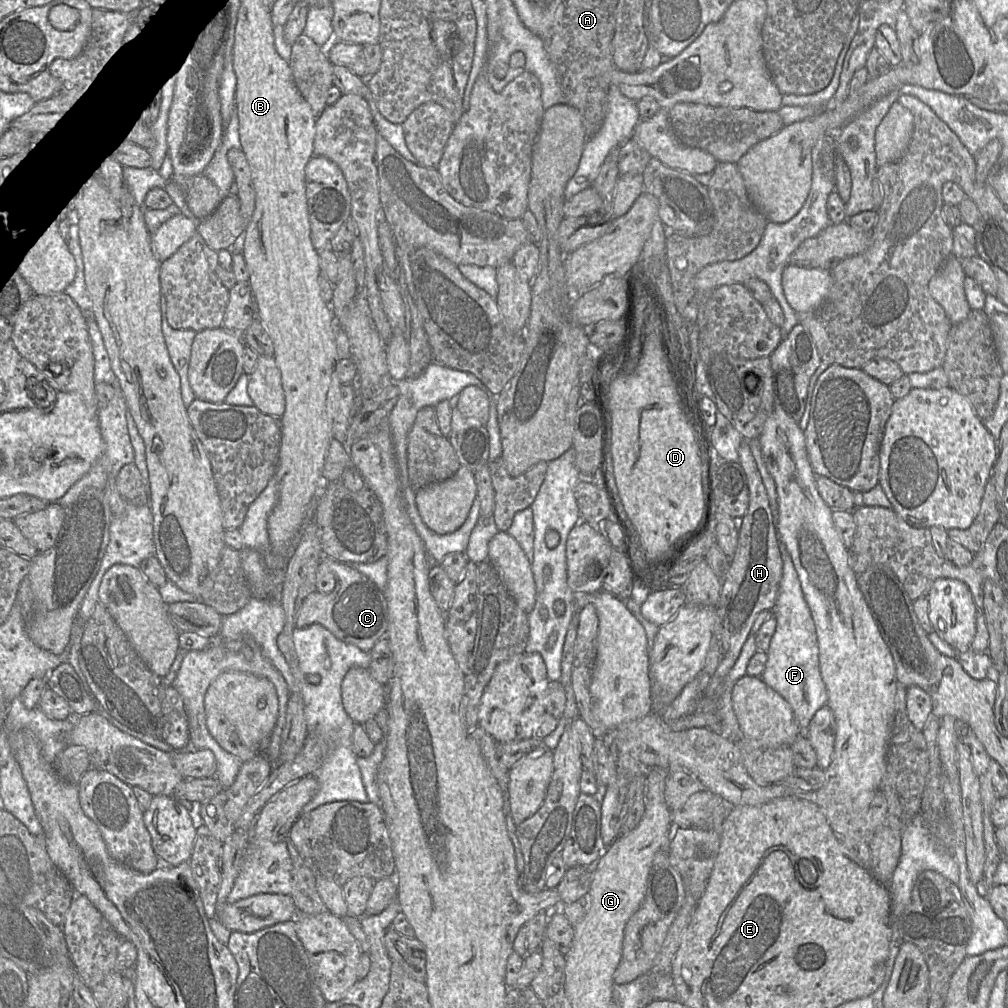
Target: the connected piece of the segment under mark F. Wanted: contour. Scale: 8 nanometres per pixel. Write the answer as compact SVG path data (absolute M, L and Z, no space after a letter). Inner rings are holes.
M779 541L782 577L773 614L777 624L767 650L768 659L761 679L791 706L799 728L804 732L818 709L828 702L827 689L819 667L819 647L815 624L805 600L801 583L786 546Z

